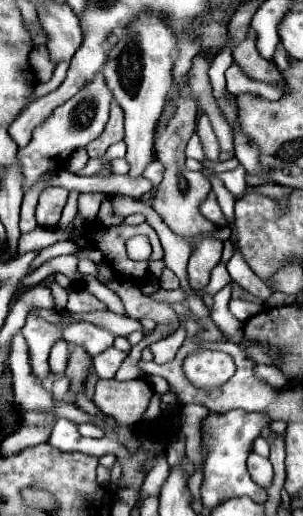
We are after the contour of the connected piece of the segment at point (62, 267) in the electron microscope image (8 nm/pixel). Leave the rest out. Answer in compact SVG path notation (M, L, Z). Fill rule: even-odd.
M67 255L67 257L53 257L49 261L45 261L39 269L35 269L23 283L21 288L33 287L33 285L39 285L43 283L45 279L49 279L51 275L57 275L57 273L63 273L67 277L73 277L73 273L77 273L77 259L75 255Z

